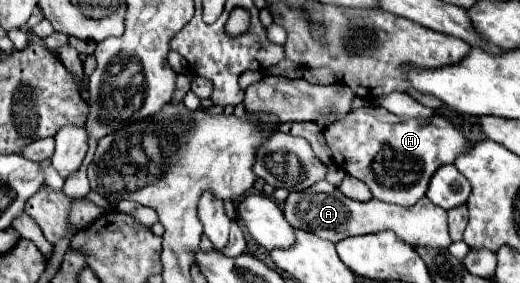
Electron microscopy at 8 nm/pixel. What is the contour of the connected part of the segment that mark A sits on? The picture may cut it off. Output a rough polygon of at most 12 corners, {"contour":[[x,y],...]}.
{"contour":[[322,180],[292,192],[292,228],[340,242],[394,230],[410,246],[446,248],[446,210],[356,202]]}

